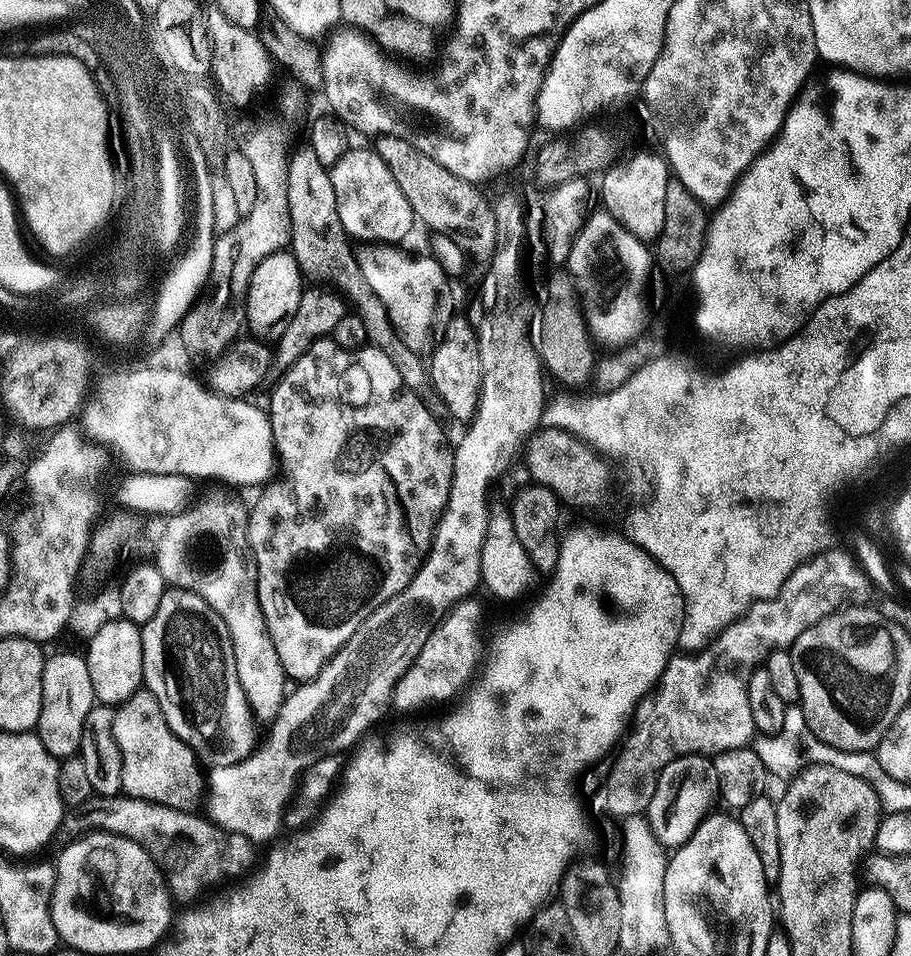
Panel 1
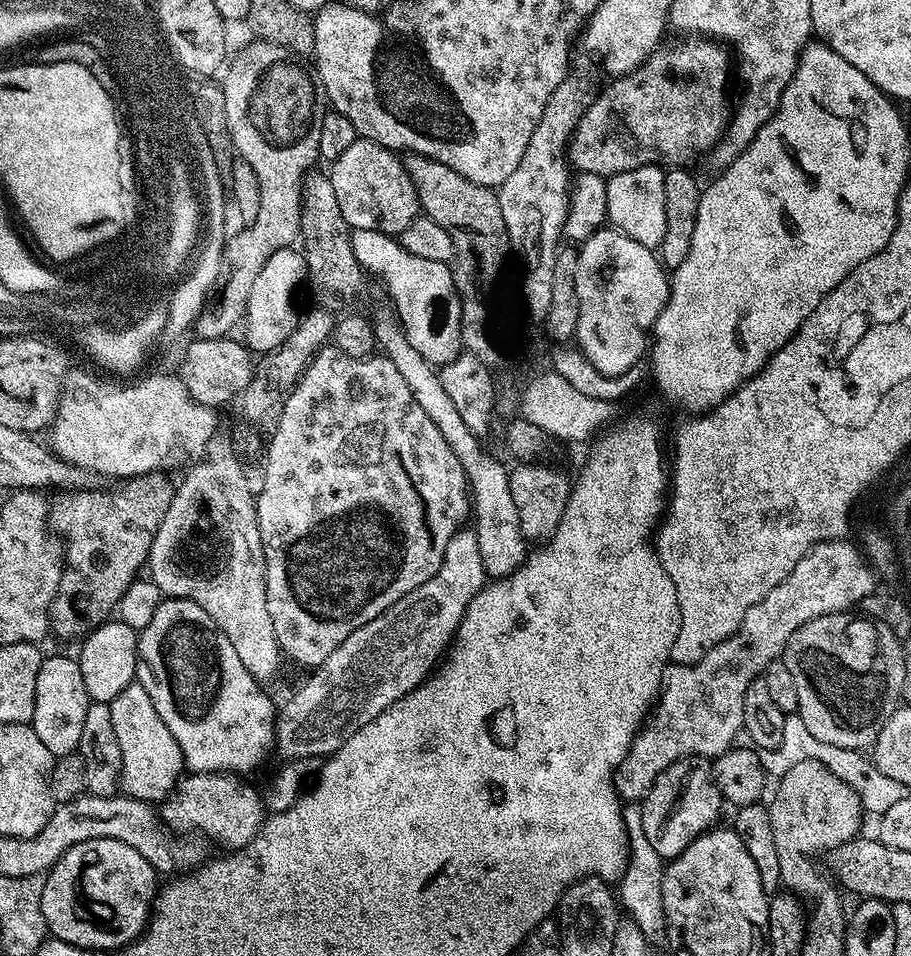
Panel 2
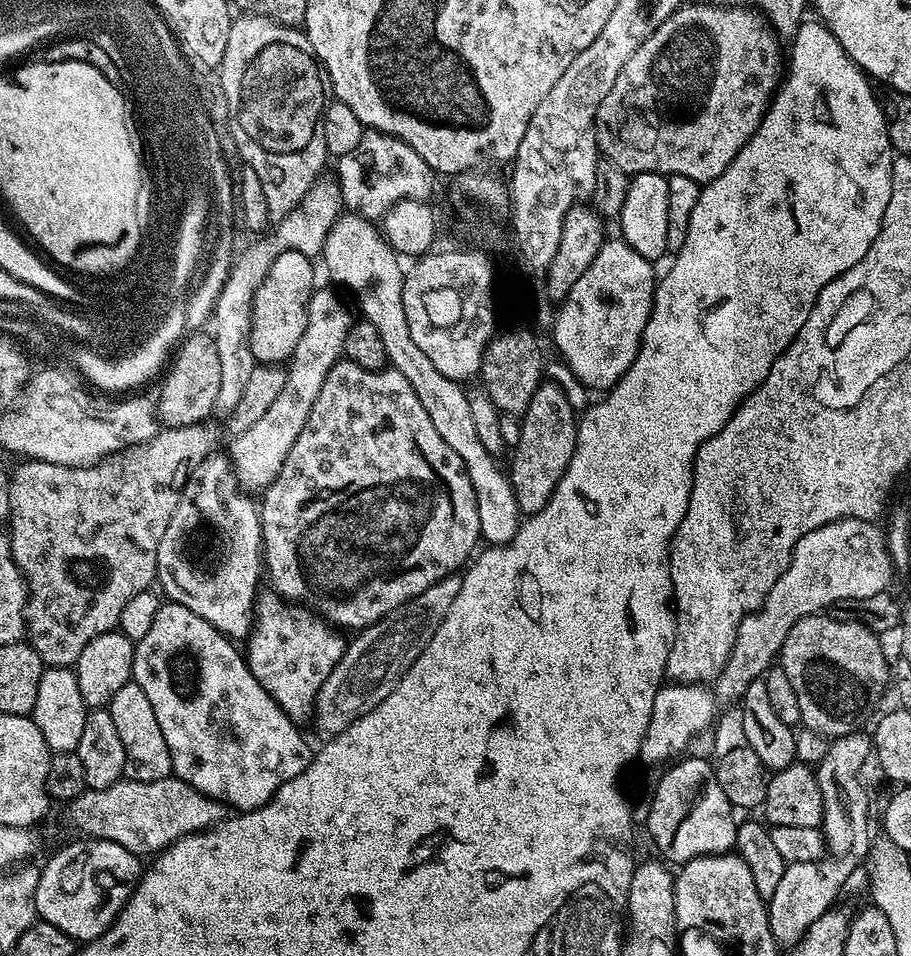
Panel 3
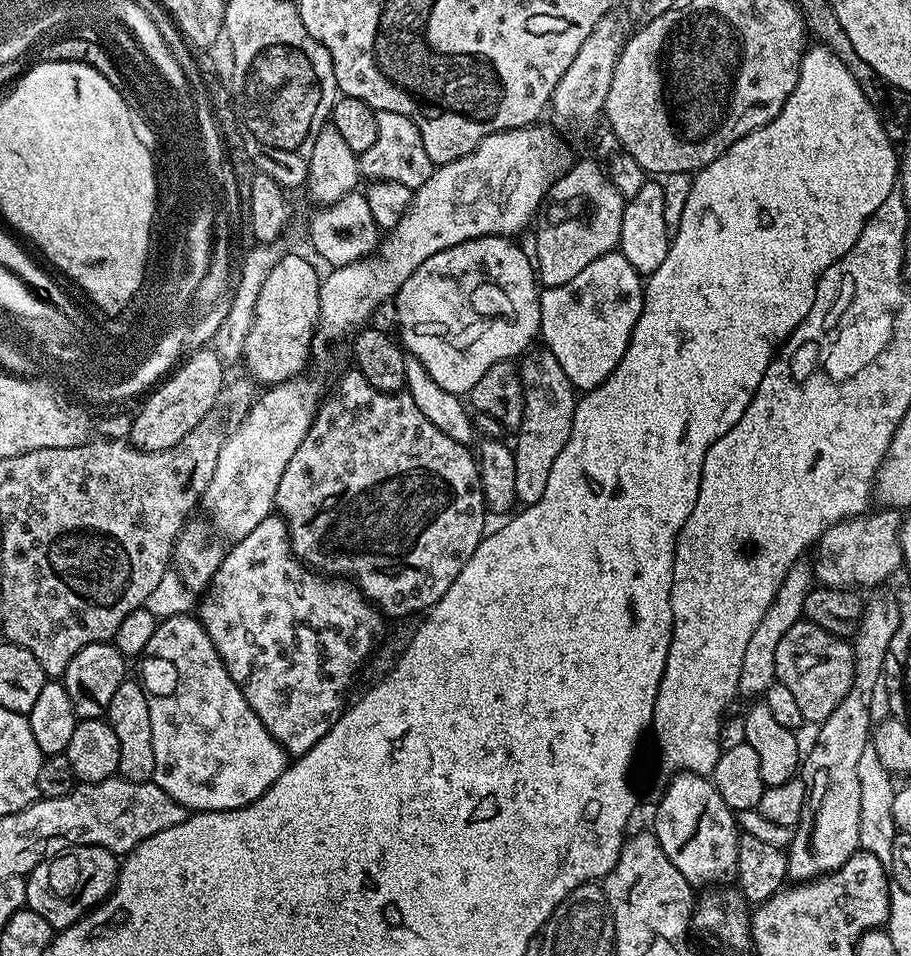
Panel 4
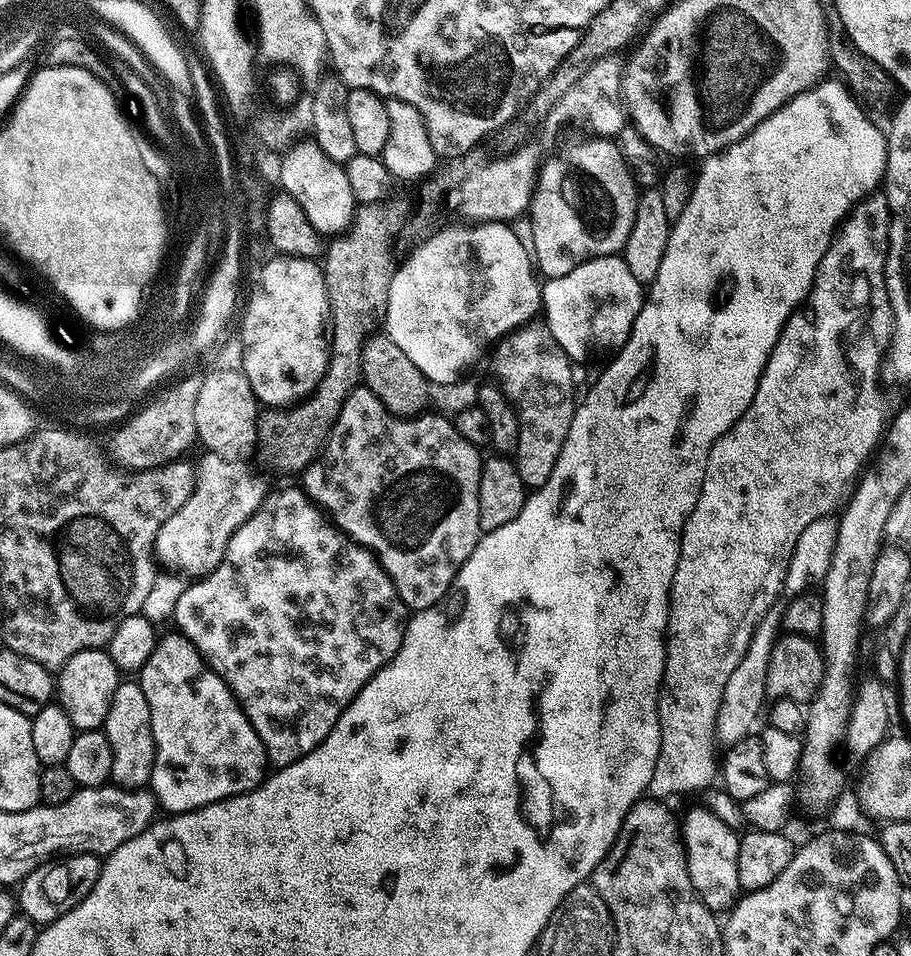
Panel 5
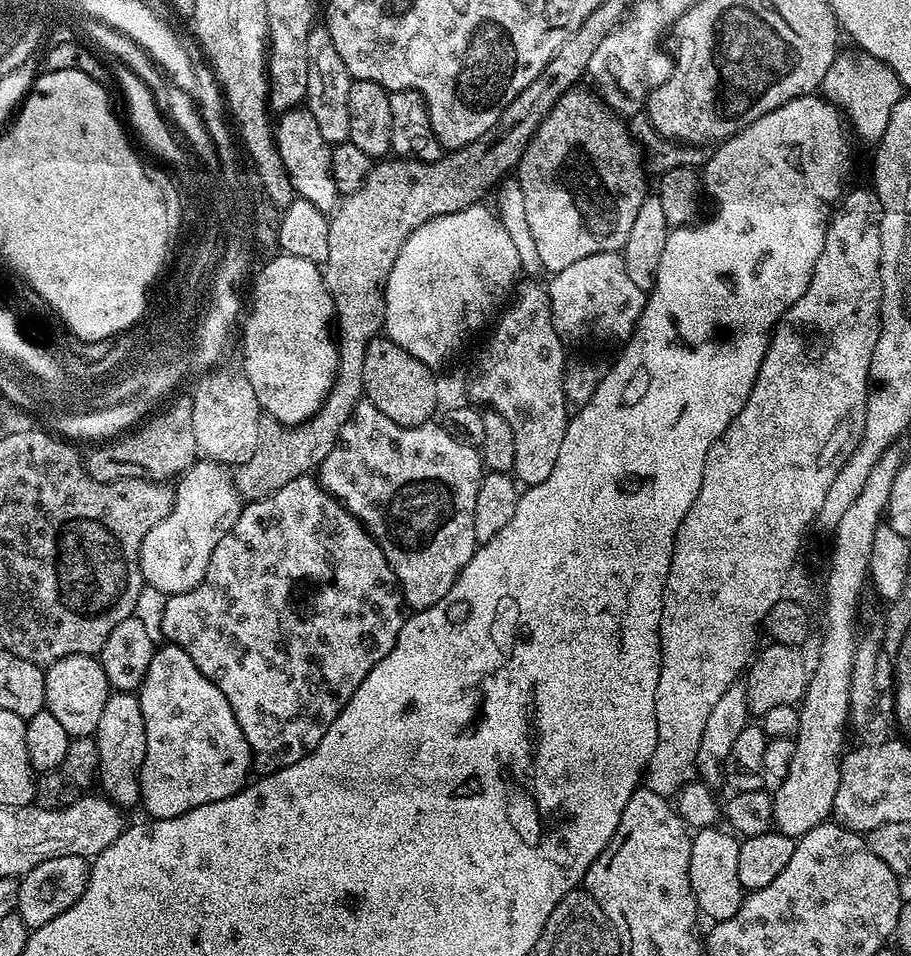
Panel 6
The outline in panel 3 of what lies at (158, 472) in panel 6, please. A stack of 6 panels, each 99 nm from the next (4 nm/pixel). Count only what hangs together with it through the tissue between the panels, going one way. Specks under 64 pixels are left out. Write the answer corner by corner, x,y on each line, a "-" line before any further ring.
204,330
191,333
179,345
174,360
175,358
176,365
167,369
168,377
160,388
159,423
169,428
181,428
207,421
208,415
213,415
216,406
218,386
222,386
222,365
218,362
216,341

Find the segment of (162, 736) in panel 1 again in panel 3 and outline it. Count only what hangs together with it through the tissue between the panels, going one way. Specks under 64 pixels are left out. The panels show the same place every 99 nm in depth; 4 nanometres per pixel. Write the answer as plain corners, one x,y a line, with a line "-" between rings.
130,682
114,694
106,707
110,718
114,718
118,735
122,737
122,750
126,750
124,776
138,782
158,782
172,775
170,750
166,746
166,738
162,738
162,726
158,726
158,717
154,715
154,706
150,706
150,698
146,698
146,690

